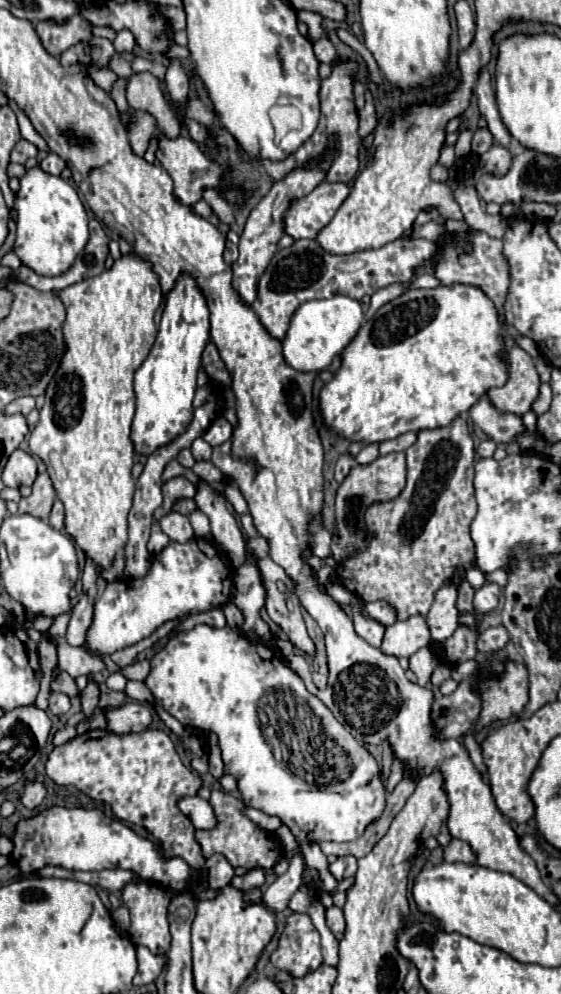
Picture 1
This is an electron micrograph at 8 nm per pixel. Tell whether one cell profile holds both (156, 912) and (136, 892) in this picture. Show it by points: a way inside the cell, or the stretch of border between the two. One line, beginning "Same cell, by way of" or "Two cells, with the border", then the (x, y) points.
Same cell, by way of (145, 904)

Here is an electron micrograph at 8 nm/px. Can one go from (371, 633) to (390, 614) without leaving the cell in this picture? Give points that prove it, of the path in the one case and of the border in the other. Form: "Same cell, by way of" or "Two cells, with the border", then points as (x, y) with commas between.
Two cells, with the border (365, 602), (361, 608), (362, 615), (364, 617), (367, 617), (368, 619), (378, 621), (380, 625), (383, 625), (386, 628)

